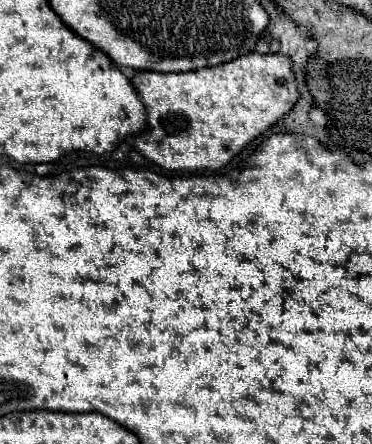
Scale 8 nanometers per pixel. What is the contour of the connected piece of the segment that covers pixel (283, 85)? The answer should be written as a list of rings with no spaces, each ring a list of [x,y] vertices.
[[[249,53],[219,67],[187,73],[141,71],[131,81],[147,107],[149,121],[149,129],[135,137],[135,147],[167,171],[217,171],[225,167],[251,141],[283,119],[299,99],[291,59],[281,53]]]

